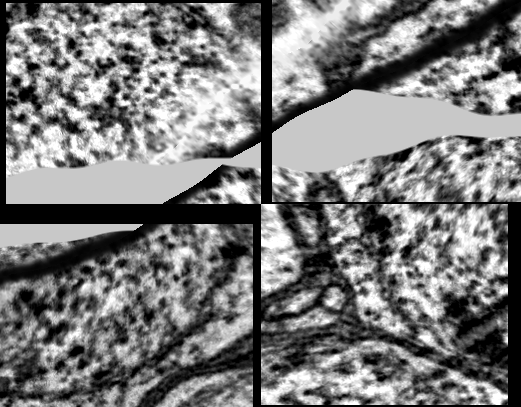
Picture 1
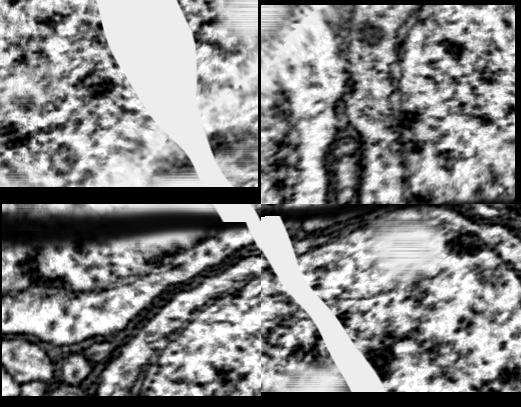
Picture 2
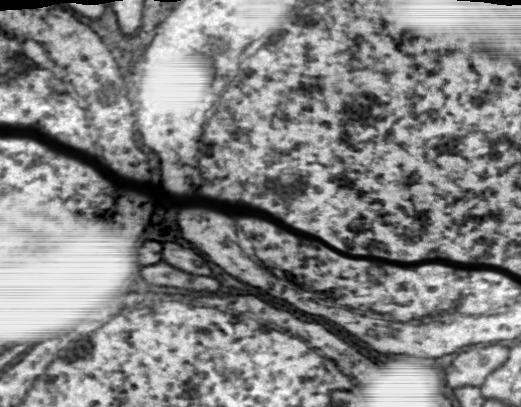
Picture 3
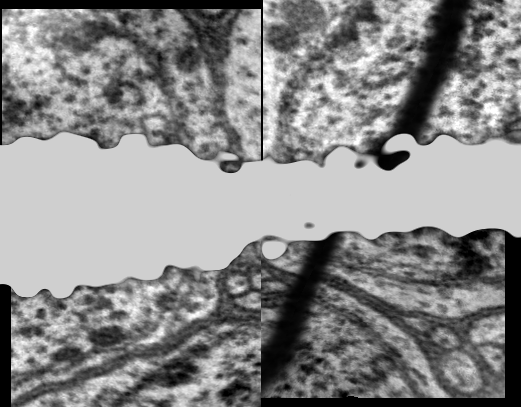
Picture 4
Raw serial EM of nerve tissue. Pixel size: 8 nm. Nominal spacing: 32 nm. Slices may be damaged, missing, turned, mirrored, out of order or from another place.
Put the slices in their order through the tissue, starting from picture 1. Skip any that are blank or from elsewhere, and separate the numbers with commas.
1, 4, 2, 3

